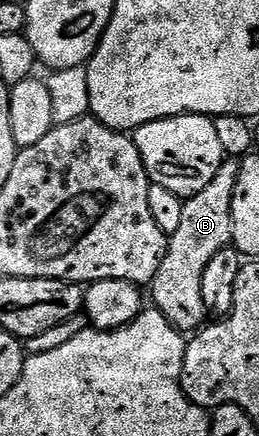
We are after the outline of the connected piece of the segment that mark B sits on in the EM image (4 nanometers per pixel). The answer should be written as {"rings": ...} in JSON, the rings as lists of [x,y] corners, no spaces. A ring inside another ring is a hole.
{"rings":[[[224,161],[223,167],[197,192],[186,199],[181,212],[181,225],[177,232],[169,236],[167,251],[159,262],[157,276],[149,283],[149,298],[154,309],[163,313],[165,320],[173,324],[181,332],[195,332],[204,325],[207,313],[205,303],[201,301],[201,276],[205,276],[205,268],[209,260],[217,256],[217,252],[228,249],[231,240],[231,205],[233,204],[233,188],[237,184],[239,162]]]}

